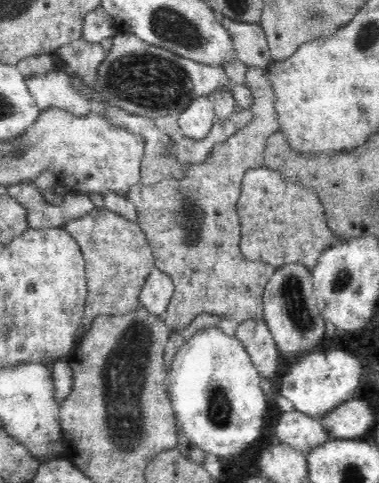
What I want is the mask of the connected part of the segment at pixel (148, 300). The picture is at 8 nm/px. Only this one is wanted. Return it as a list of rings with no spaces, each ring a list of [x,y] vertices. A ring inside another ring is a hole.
[[[155,266],[141,288],[140,306],[147,310],[147,313],[160,317],[165,310],[168,310],[173,292],[172,278]]]

